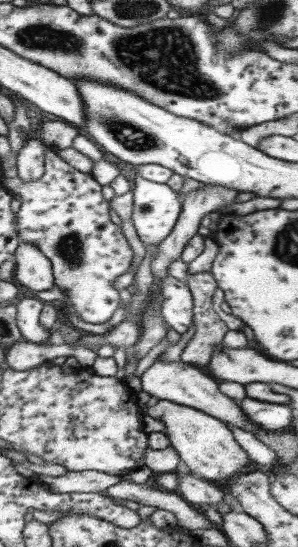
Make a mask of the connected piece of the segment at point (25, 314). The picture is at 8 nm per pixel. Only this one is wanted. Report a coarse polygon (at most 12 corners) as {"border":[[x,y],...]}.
{"border":[[24,297],[17,321],[24,340],[52,345],[50,330],[41,324],[44,301]]}

